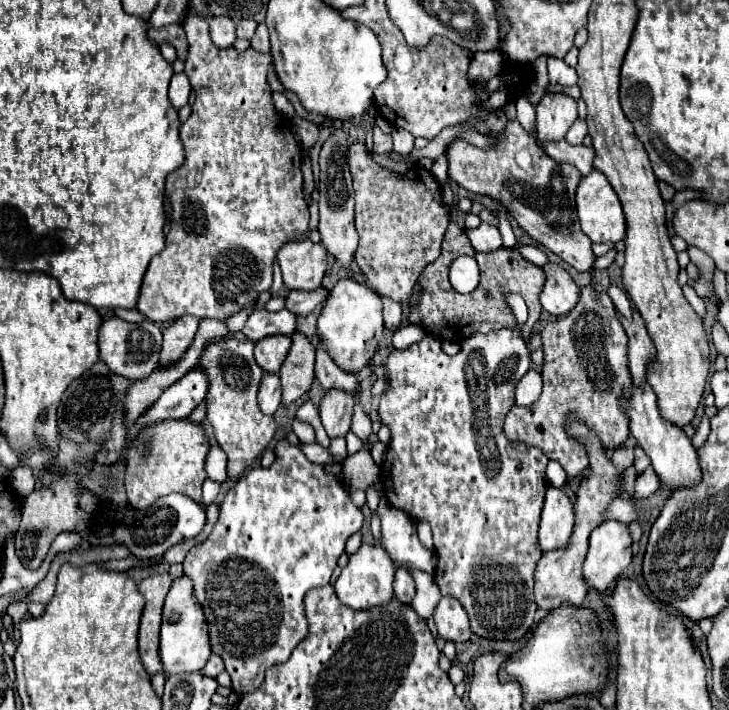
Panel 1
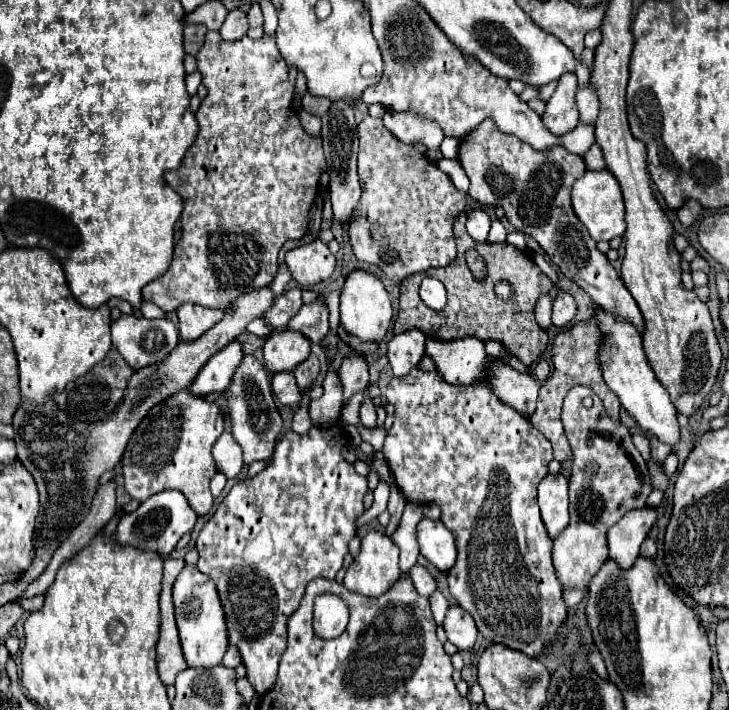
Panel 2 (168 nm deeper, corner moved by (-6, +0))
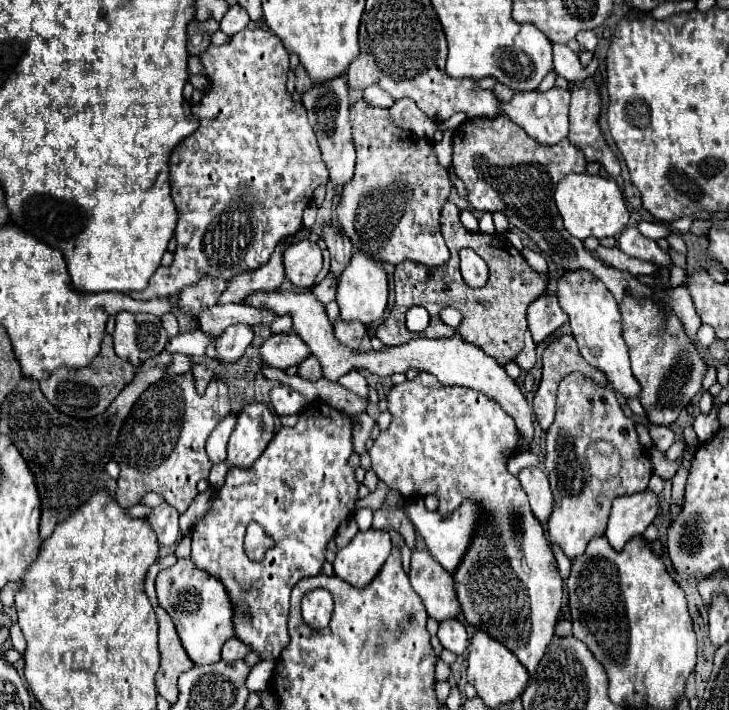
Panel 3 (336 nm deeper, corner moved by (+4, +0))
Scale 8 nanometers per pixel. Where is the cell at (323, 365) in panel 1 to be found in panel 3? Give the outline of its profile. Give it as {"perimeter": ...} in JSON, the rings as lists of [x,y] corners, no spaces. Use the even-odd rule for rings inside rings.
{"perimeter":[[[329,273],[319,285],[311,287],[311,293],[317,297],[317,301],[321,301],[323,305],[327,305],[329,301],[335,299],[335,285],[337,285],[337,281],[335,281],[333,275]]]}

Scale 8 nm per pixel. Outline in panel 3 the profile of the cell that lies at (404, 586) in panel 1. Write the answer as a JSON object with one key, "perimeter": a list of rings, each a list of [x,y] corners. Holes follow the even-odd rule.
{"perimeter":[[[427,549],[413,551],[409,581],[413,591],[423,599],[429,617],[441,623],[443,619],[457,617],[461,613],[451,573],[441,569],[441,565],[429,557]]]}

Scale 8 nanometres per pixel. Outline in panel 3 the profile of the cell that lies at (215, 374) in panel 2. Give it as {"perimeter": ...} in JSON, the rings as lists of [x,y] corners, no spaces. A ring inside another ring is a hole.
{"perimeter":[[[233,325],[225,329],[225,333],[217,339],[215,349],[217,349],[217,361],[221,367],[237,363],[245,349],[251,345],[253,339],[253,329],[247,325]]]}

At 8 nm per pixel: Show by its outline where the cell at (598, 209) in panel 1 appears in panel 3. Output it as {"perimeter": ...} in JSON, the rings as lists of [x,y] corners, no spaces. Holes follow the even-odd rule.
{"perimeter":[[[587,173],[567,175],[555,189],[555,203],[563,217],[565,229],[581,241],[587,237],[597,237],[597,239],[617,237],[623,233],[629,221],[629,211],[625,207],[617,183],[611,177],[603,175],[587,175]]]}

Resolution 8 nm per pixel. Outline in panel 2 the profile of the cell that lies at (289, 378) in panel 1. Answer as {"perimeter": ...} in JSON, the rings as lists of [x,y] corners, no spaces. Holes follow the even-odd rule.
{"perimeter":[[[311,355],[307,361],[297,365],[297,369],[293,373],[297,377],[297,385],[299,385],[301,391],[307,391],[315,383],[319,369],[321,369],[321,365],[319,365],[319,359],[315,355]]]}

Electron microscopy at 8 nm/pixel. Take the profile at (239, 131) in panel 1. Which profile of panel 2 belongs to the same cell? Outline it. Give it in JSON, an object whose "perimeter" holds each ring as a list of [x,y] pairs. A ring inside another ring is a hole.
{"perimeter":[[[209,31],[205,37],[205,43],[201,47],[201,51],[197,53],[197,67],[203,75],[203,85],[207,87],[207,97],[201,101],[199,111],[195,113],[197,123],[199,123],[199,135],[195,139],[195,143],[187,149],[179,169],[175,171],[167,171],[165,179],[167,183],[183,197],[185,201],[185,209],[181,215],[181,223],[183,223],[183,233],[179,243],[175,245],[173,251],[173,261],[169,271],[155,279],[153,283],[143,287],[143,299],[151,301],[155,305],[159,305],[165,313],[173,313],[179,305],[183,303],[199,303],[203,307],[213,307],[213,309],[227,309],[239,295],[253,291],[253,289],[261,289],[267,287],[275,273],[277,273],[277,253],[279,249],[285,245],[285,241],[291,239],[301,239],[307,233],[307,225],[309,225],[309,209],[315,203],[317,197],[317,187],[319,187],[319,177],[321,171],[325,171],[325,157],[323,157],[323,145],[321,145],[321,137],[313,137],[307,135],[299,123],[299,117],[295,113],[295,109],[291,107],[293,101],[293,93],[295,93],[295,77],[297,77],[297,69],[289,67],[287,61],[283,59],[283,55],[279,53],[277,45],[275,45],[275,35],[263,35],[261,39],[251,39],[251,37],[241,37],[235,43],[223,41],[221,35],[217,31]]]}

